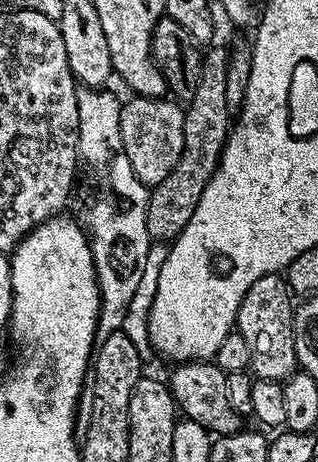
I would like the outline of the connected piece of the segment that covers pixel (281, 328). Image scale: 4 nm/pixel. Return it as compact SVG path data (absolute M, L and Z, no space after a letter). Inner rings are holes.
M272 273L263 275L263 279L255 279L243 295L241 306L237 312L235 329L249 349L248 368L252 376L259 381L284 382L293 376L298 368L297 352L293 342L294 302L289 302L290 290L284 276Z

